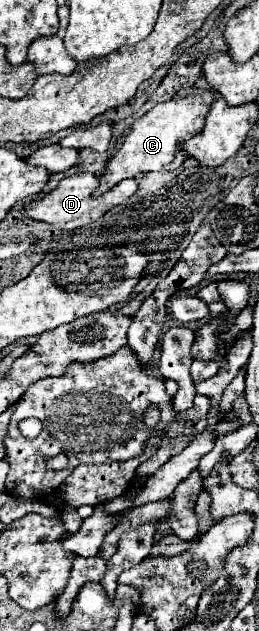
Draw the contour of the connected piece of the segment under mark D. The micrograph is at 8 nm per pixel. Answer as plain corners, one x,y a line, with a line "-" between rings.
75,173
71,177
61,179
61,183
57,185
57,189
53,189
51,193
47,193
43,199
39,201
29,201
25,205
25,213
27,217
35,219
35,221
45,221
45,223
53,223
59,229
77,229
83,227
99,217
103,217
109,209
113,209
115,205
121,205
125,199
129,199
135,191
137,191
137,179
131,181
121,181
119,185
115,185
115,189
103,193
101,197
93,197
93,189
97,187
97,177
93,173

